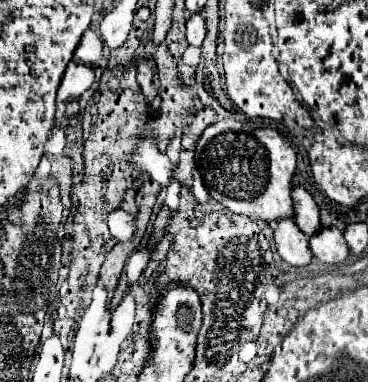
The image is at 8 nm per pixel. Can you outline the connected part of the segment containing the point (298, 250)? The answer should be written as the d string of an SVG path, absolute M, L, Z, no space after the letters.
M284 216L276 220L274 230L276 250L290 266L306 266L312 260L312 252L308 250L308 236L296 226L292 216Z

